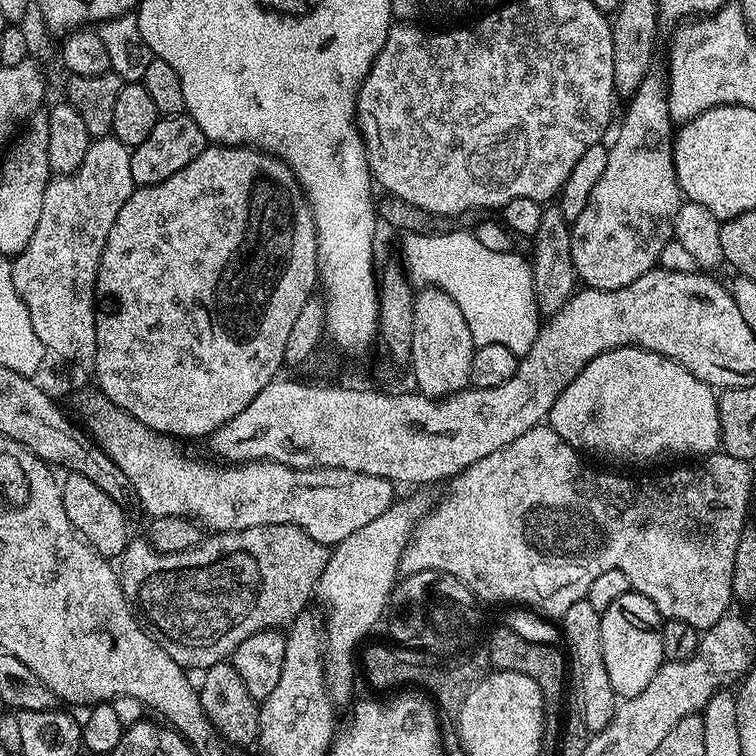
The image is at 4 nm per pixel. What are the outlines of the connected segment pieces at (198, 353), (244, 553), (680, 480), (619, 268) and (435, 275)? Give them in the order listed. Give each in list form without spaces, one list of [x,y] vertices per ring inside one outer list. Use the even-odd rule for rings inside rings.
[[[212,144],[205,146],[202,154],[190,162],[190,166],[182,166],[178,174],[170,174],[166,182],[146,184],[137,187],[126,198],[126,206],[118,210],[118,218],[114,218],[114,226],[110,226],[110,238],[106,238],[106,246],[102,250],[102,258],[98,262],[96,275],[96,299],[101,305],[108,307],[108,312],[101,311],[96,317],[96,363],[94,373],[99,391],[114,406],[118,406],[138,422],[142,422],[150,430],[169,438],[180,436],[211,437],[213,432],[230,422],[234,414],[242,414],[268,383],[281,375],[280,368],[285,367],[284,355],[286,342],[289,341],[290,330],[302,306],[313,299],[318,288],[318,242],[312,207],[300,186],[300,179],[290,170],[285,160],[271,156],[261,148],[253,148],[243,144]]]
[[[296,524],[254,526],[237,532],[217,532],[209,535],[209,537],[209,540],[208,537],[201,539],[197,548],[191,548],[178,554],[154,552],[147,539],[136,538],[136,556],[126,555],[126,560],[118,560],[118,575],[124,597],[134,605],[135,611],[142,617],[143,623],[151,629],[156,639],[160,641],[162,650],[166,650],[166,654],[170,654],[170,658],[174,658],[174,662],[178,662],[185,670],[193,670],[192,668],[203,670],[214,666],[219,660],[228,660],[232,652],[238,646],[242,646],[242,642],[246,642],[246,638],[250,638],[254,632],[276,630],[281,626],[291,625],[292,621],[309,607],[308,599],[311,596],[313,599],[320,583],[320,575],[322,570],[326,570],[326,562],[328,561],[329,549],[325,545],[314,542],[314,538],[310,538],[310,534],[306,534]]]
[[[541,426],[526,430],[526,434],[522,434],[522,438],[514,438],[510,446],[494,450],[494,454],[486,454],[486,458],[478,458],[478,462],[474,462],[465,472],[460,472],[447,481],[448,493],[445,494],[444,501],[441,504],[439,501],[416,525],[416,530],[412,533],[412,538],[405,546],[400,559],[400,572],[445,572],[453,580],[460,581],[463,587],[472,591],[473,597],[481,601],[501,600],[504,604],[525,604],[544,616],[559,618],[566,614],[569,606],[574,606],[574,602],[587,597],[590,582],[594,582],[598,574],[606,574],[606,570],[622,570],[629,585],[639,595],[650,598],[653,609],[659,612],[664,620],[686,622],[699,630],[707,630],[729,615],[731,608],[728,607],[734,604],[734,550],[738,550],[738,538],[742,538],[742,530],[746,527],[747,520],[744,519],[748,516],[748,503],[752,500],[753,465],[742,458],[728,456],[720,450],[703,457],[699,462],[689,463],[692,464],[689,468],[676,468],[665,476],[654,477],[653,480],[631,480],[628,476],[615,476],[612,472],[599,472],[596,468],[587,468],[580,456],[583,455],[569,446],[551,426]]]
[[[649,74],[627,104],[628,110],[620,124],[620,133],[608,148],[606,170],[602,170],[602,178],[594,182],[594,190],[590,190],[590,202],[586,202],[582,214],[571,221],[570,254],[574,258],[574,270],[579,283],[598,290],[618,290],[622,286],[630,286],[630,282],[642,278],[642,274],[659,265],[662,246],[673,239],[674,218],[678,218],[682,203],[672,157],[674,125],[668,113],[665,77]]]
[[[471,231],[447,232],[444,236],[405,235],[403,267],[417,285],[440,288],[462,310],[470,326],[472,343],[482,346],[506,346],[517,358],[525,356],[540,333],[542,317],[536,306],[532,265],[516,250],[486,250]]]

